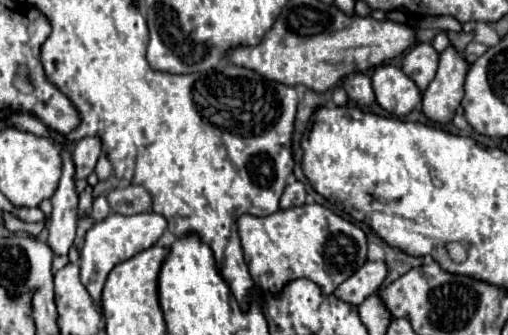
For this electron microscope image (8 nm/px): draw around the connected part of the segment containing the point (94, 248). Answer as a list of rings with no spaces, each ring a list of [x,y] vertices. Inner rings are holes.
[[[111,213],[107,219],[103,219],[101,223],[95,223],[87,235],[85,235],[85,245],[81,249],[81,257],[79,257],[79,267],[81,267],[81,283],[85,285],[85,289],[89,291],[91,299],[99,305],[101,301],[101,289],[105,285],[105,279],[109,275],[109,271],[117,265],[123,263],[127,259],[131,259],[133,255],[137,255],[139,251],[145,251],[149,247],[153,247],[157,243],[157,239],[163,235],[167,227],[165,217],[161,217],[159,213],[137,213],[137,215],[117,215]]]

